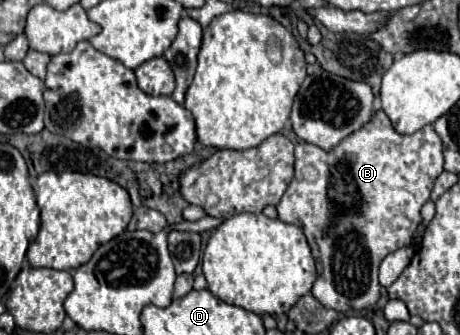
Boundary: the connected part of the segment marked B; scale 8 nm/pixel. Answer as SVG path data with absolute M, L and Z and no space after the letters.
M377 110L377 112L373 114L373 118L371 118L367 124L363 124L359 130L355 130L355 132L351 132L347 138L343 138L333 150L321 150L319 146L309 144L309 142L299 142L299 144L295 146L295 176L293 176L293 180L289 182L289 186L287 186L287 190L285 190L283 198L281 198L281 202L277 204L277 212L279 212L279 220L283 220L283 222L297 224L297 220L299 220L301 230L303 230L303 234L307 236L309 246L311 246L311 250L313 250L313 258L319 262L319 274L321 274L321 276L317 276L311 294L313 294L325 308L333 308L333 310L339 310L339 312L363 310L363 308L367 308L367 306L373 306L373 304L379 300L379 290L381 290L381 284L379 284L379 280L377 280L379 264L381 264L381 260L383 260L387 254L391 254L391 252L395 252L395 250L399 250L399 248L405 248L405 246L411 244L413 232L415 232L415 228L417 228L419 222L421 222L419 210L421 210L421 206L429 200L431 188L433 188L433 184L435 184L435 178L437 178L441 172L443 172L443 144L441 144L441 138L437 136L437 132L433 130L433 126L425 126L425 128L421 128L419 132L415 132L415 134L411 134L411 136L401 136L401 134L397 134L397 132L393 130L393 126L391 126L391 122L389 122L389 118L387 118L387 114L385 114L383 110Z

